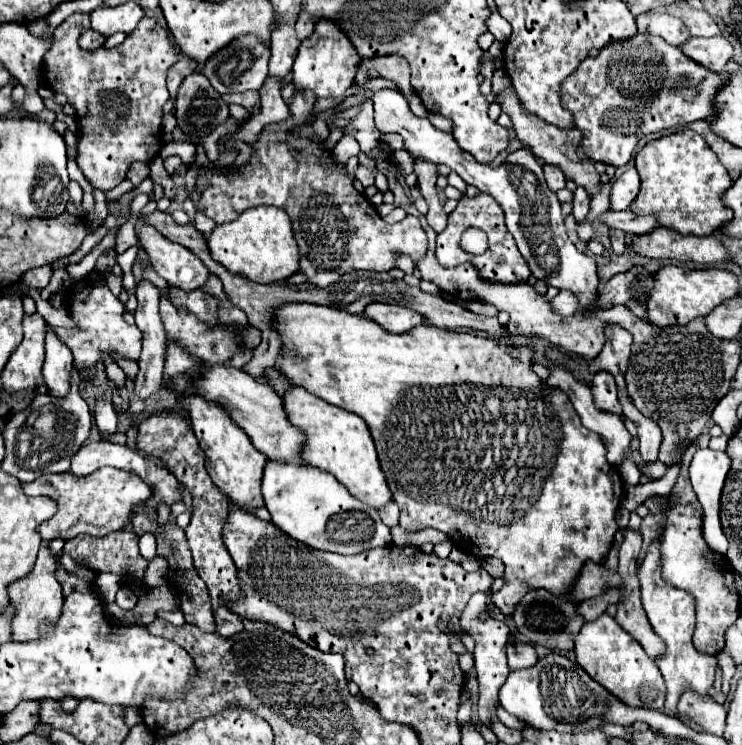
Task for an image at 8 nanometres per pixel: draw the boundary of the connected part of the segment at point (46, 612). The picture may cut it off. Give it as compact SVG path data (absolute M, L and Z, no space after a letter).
M44 544L38 552L34 570L26 578L20 578L18 582L12 582L8 586L10 602L14 602L14 606L16 606L16 614L12 620L12 640L14 642L30 642L30 640L38 638L40 620L50 620L50 622L58 620L58 614L62 612L64 596L62 596L62 586L56 578L56 568L58 568L58 558L50 552L50 546Z

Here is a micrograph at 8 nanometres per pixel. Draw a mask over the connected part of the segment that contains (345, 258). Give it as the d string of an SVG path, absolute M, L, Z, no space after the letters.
M314 94L294 96L290 102L290 118L266 126L260 132L260 138L252 144L254 156L240 168L240 178L226 184L226 174L214 174L212 164L202 166L200 172L210 178L210 188L200 196L198 210L216 224L224 224L236 220L252 206L280 206L294 226L294 238L300 248L300 272L306 276L306 282L318 288L338 282L342 274L354 268L390 272L402 256L410 256L414 264L420 262L426 254L428 238L416 216L386 224L368 198L354 190L352 176L344 174L344 166L322 148L322 138L292 138L288 134L310 118L314 102Z

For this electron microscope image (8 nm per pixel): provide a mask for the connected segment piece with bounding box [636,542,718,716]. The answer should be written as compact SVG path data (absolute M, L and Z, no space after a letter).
M658 542L650 546L644 562L638 568L638 580L640 580L640 592L642 592L642 606L646 610L646 616L650 620L652 630L662 638L666 644L664 654L656 658L656 664L666 680L666 702L662 712L666 716L676 716L676 704L684 690L696 690L700 696L710 696L710 688L714 684L714 674L718 668L718 658L710 654L702 654L692 644L692 632L694 632L694 598L686 594L684 590L668 586L660 576L660 556L658 556Z

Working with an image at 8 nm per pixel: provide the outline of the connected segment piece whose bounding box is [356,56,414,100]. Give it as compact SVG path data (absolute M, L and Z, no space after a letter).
M382 56L382 58L370 58L370 60L362 60L358 66L358 74L356 80L360 84L368 82L368 72L374 70L380 78L390 80L398 86L398 90L404 94L406 100L410 100L412 96L412 84L410 84L410 66L404 58L400 56Z

